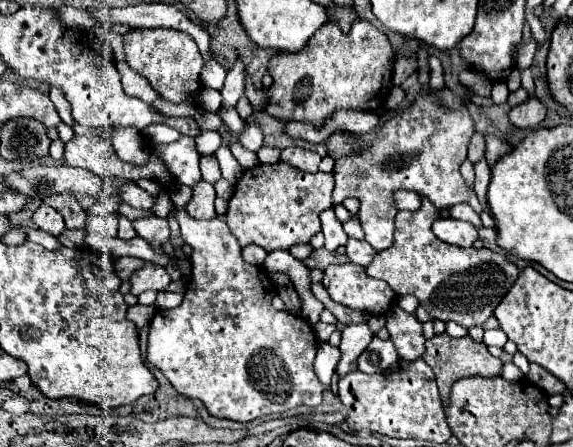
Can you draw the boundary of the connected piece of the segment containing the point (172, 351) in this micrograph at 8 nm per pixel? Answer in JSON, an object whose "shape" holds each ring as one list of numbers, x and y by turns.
{"shape":[[176,207,174,217,180,225,182,239,192,247,192,277,180,307,156,311,150,323,148,363,154,363,180,395,200,399,208,413,220,419,248,423,298,405,320,405,324,387,314,373,318,341,312,327,302,317,272,307,272,297,276,295,272,279,258,265,250,265,242,259,240,245,224,219,196,221,186,213,186,207]]}

